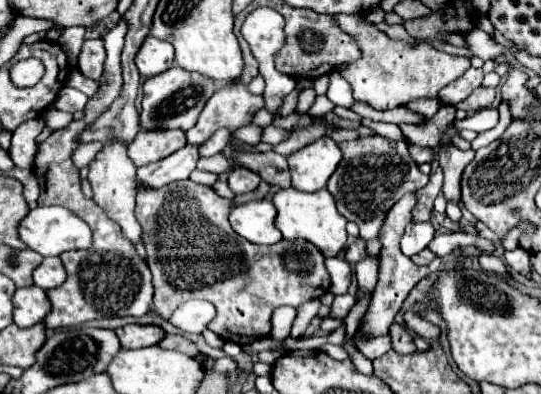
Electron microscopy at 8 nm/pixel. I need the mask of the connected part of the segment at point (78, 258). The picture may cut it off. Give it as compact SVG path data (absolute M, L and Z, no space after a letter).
M121 19L105 37L105 73L101 77L99 93L89 99L85 117L81 121L73 121L69 127L51 133L51 137L39 145L37 157L35 157L35 175L41 183L41 195L39 205L61 205L69 211L73 211L77 217L81 217L93 231L93 243L89 249L81 251L67 251L61 255L61 261L67 269L67 281L55 289L49 289L49 301L53 305L51 313L45 319L47 329L61 329L61 327L75 327L93 319L101 317L141 317L151 309L153 299L153 283L147 263L137 255L135 245L127 243L127 239L121 235L121 227L113 223L101 207L97 207L93 201L89 201L81 191L81 179L79 171L75 169L71 161L71 153L77 145L79 133L85 129L85 125L93 123L117 97L123 85L121 79L121 49L123 49L123 37L127 33L127 23Z

